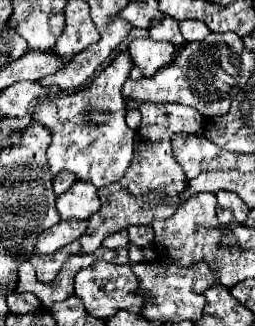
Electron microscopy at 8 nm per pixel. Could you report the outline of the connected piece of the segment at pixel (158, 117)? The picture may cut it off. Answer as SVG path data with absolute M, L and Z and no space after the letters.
M127 99L127 103L137 103L141 111L141 123L135 131L135 159L131 159L131 167L127 167L127 175L119 179L119 183L111 183L111 187L99 189L101 209L91 215L87 221L87 231L83 237L75 239L67 247L61 247L53 255L43 255L31 259L37 279L43 283L51 283L63 261L77 253L91 253L101 247L101 241L121 229L127 229L129 225L149 225L155 219L167 219L175 213L175 207L181 203L175 199L175 195L185 187L185 175L175 163L171 153L171 135L173 133L201 133L205 119L195 111L193 107L177 105L177 103L139 103L139 99Z

